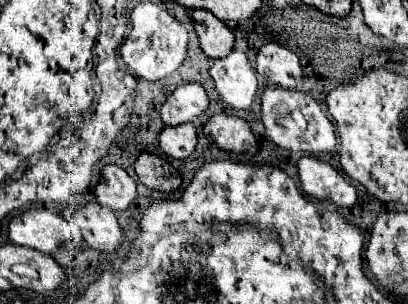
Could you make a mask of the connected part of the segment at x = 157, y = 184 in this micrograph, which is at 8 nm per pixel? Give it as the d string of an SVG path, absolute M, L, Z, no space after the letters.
M143 152L137 162L135 162L135 174L139 180L151 188L151 190L161 190L161 192L175 192L181 184L179 172L163 158Z

